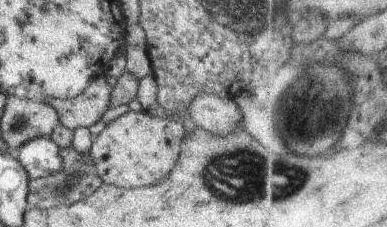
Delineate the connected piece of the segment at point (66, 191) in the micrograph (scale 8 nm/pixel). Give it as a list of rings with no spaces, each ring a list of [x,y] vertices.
[[[72,144],[61,149],[62,170],[56,174],[48,174],[46,178],[38,178],[30,181],[28,190],[28,207],[48,210],[48,208],[58,208],[82,202],[82,198],[88,198],[89,194],[94,194],[103,185],[102,178],[94,168],[92,152],[88,150],[86,154],[80,154]]]

